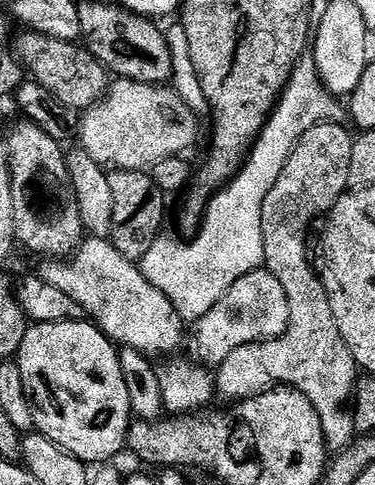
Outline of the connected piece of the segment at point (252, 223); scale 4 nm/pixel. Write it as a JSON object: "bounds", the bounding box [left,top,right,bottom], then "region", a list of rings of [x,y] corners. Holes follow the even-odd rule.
{"bounds":[138,54,328,322],"region":[[[305,54],[296,64],[274,111],[267,119],[260,136],[248,153],[243,168],[235,179],[229,181],[209,199],[204,218],[189,244],[183,244],[172,236],[160,234],[156,241],[138,260],[138,267],[146,279],[162,294],[166,294],[174,310],[185,322],[203,318],[246,274],[265,267],[264,243],[262,242],[262,202],[270,194],[270,186],[278,182],[282,166],[290,158],[296,141],[300,139],[302,124],[309,128],[321,123],[328,112],[316,99],[322,93],[322,85],[316,74],[316,65],[311,55]],[[300,116],[304,121],[300,124]]]}

